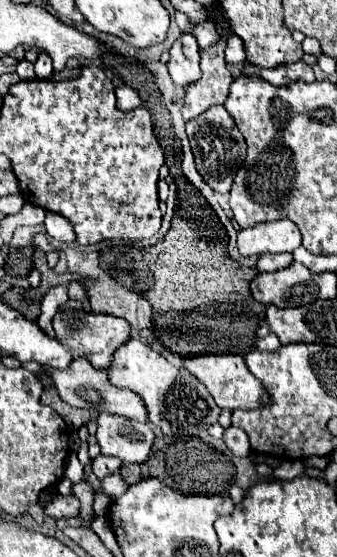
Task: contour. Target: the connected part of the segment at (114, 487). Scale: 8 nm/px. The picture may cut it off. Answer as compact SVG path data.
M113 473L111 477L105 477L105 479L101 481L101 485L103 485L103 491L105 491L111 499L119 499L119 497L127 491L127 487L129 487L119 473Z

